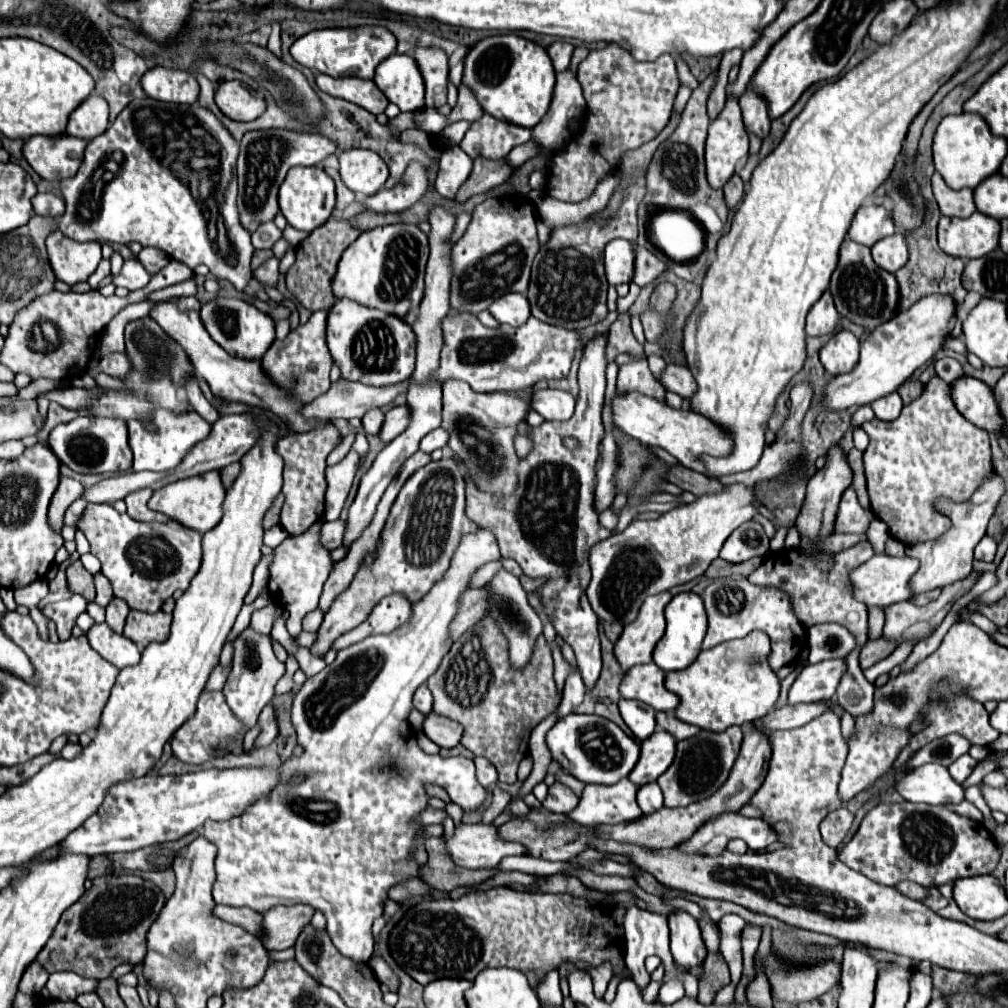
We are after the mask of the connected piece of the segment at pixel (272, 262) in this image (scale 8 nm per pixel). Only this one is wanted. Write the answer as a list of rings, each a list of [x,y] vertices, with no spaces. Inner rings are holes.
[[[270,257],[268,261],[264,261],[256,271],[254,271],[254,279],[260,281],[262,285],[274,287],[278,281],[278,259]]]

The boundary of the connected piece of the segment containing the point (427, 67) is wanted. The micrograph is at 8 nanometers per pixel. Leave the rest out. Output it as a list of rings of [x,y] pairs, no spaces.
[[[416,49],[414,59],[420,65],[426,83],[426,105],[446,105],[448,57],[442,49]]]

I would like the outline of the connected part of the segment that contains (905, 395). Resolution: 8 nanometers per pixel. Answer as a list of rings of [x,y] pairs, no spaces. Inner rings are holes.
[[[908,381],[908,383],[904,383],[904,385],[898,389],[898,393],[900,393],[904,405],[908,405],[910,401],[914,401],[914,399],[918,399],[918,397],[922,395],[922,389],[924,389],[924,387],[922,387],[920,381]]]

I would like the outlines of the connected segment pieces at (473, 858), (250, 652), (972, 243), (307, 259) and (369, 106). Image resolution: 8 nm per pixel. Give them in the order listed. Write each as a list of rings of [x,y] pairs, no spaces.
[[[462,823],[456,827],[454,835],[446,839],[446,849],[450,851],[454,865],[466,869],[496,869],[508,855],[526,855],[522,843],[500,839],[498,827],[484,823]]]
[[[246,627],[234,639],[234,667],[226,679],[222,693],[226,697],[228,707],[232,709],[234,717],[238,717],[238,721],[242,721],[242,725],[246,725],[246,731],[256,725],[260,711],[264,709],[264,705],[268,705],[272,701],[274,687],[276,687],[278,679],[284,675],[284,671],[286,671],[284,663],[278,661],[272,651],[270,635],[262,635],[250,627]]]
[[[980,211],[966,219],[940,217],[938,223],[940,249],[958,259],[984,257],[998,247],[998,235],[1000,223]]]
[[[330,217],[322,227],[314,229],[310,233],[310,237],[306,237],[296,247],[296,261],[286,273],[286,287],[306,309],[318,311],[318,309],[328,309],[332,305],[334,295],[332,295],[332,289],[330,289],[330,281],[336,273],[336,263],[340,261],[340,255],[344,253],[344,249],[352,241],[356,241],[356,237],[360,233],[362,231],[358,227],[352,227],[348,219]]]
[[[316,73],[316,85],[332,95],[332,97],[340,97],[346,99],[350,103],[356,103],[360,107],[364,107],[366,111],[370,111],[372,115],[384,113],[386,105],[390,103],[386,99],[386,95],[376,87],[374,81],[362,81],[358,77],[346,77],[346,79],[334,79],[322,73]]]

